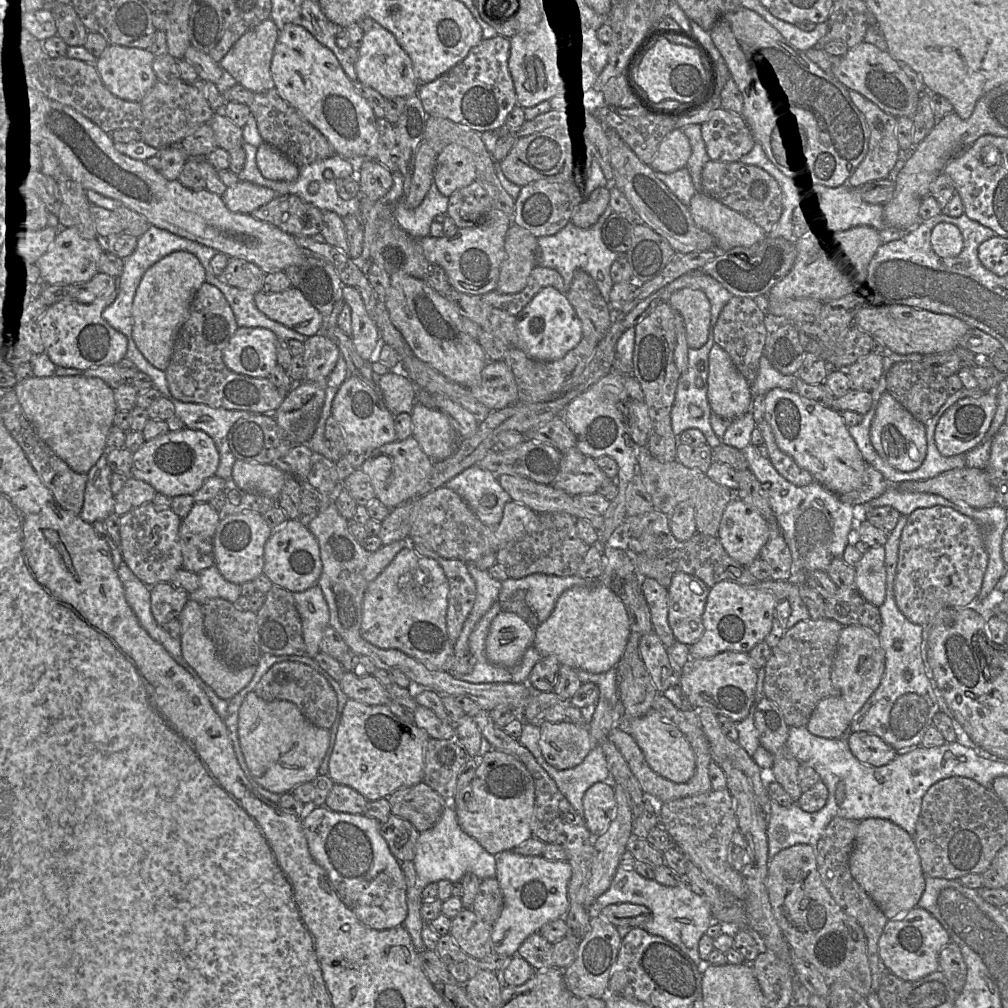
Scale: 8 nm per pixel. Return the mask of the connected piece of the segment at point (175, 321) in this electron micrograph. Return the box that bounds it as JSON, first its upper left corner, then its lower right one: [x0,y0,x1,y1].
[132,251,205,370]

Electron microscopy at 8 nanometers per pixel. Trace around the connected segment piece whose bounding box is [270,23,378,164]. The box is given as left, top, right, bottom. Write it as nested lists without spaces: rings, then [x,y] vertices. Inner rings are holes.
[[[287,23],[279,30],[270,66],[275,89],[331,143],[336,155],[359,164],[376,159],[376,116],[368,101],[355,89],[334,53],[304,27]]]

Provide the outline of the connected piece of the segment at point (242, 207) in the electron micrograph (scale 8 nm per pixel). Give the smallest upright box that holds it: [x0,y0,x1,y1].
[221,181,280,214]

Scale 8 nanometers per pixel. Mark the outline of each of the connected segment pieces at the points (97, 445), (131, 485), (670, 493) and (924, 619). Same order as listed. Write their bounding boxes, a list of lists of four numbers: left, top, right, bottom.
[[13,376,118,473],[114,476,156,516],[628,439,738,536],[895,506,987,625]]

